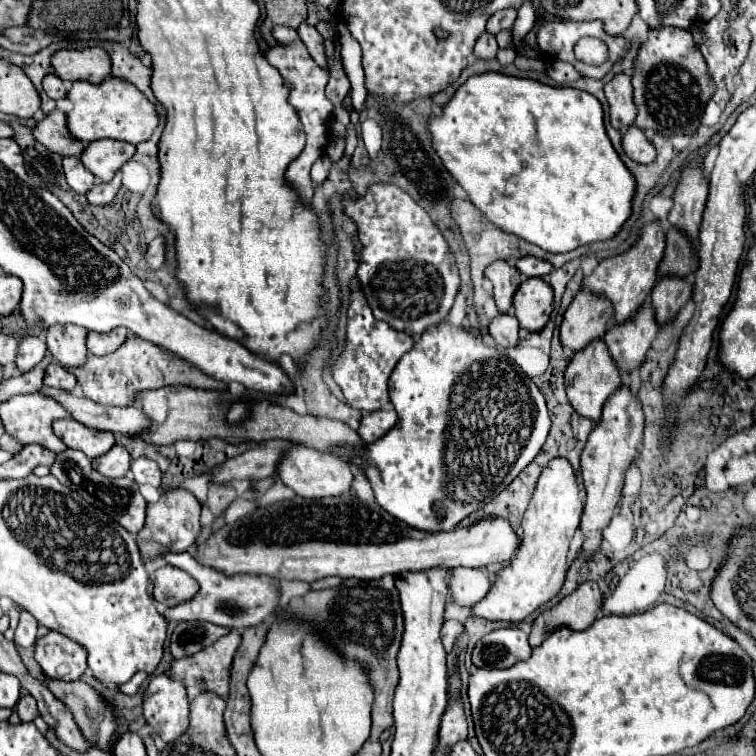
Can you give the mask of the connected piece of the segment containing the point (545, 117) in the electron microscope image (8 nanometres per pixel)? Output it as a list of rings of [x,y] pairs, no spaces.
[[[501,73],[473,75],[467,79],[467,83],[463,83],[457,89],[453,99],[443,107],[443,115],[431,117],[429,131],[433,135],[433,147],[435,147],[437,155],[441,157],[443,165],[451,171],[451,175],[457,179],[457,183],[469,193],[471,203],[501,231],[513,233],[513,235],[517,235],[517,237],[521,237],[533,245],[539,245],[541,249],[545,249],[549,253],[567,253],[567,251],[573,251],[581,245],[589,245],[593,241],[613,239],[619,233],[619,229],[623,227],[623,223],[631,217],[633,195],[637,189],[635,177],[631,175],[627,165],[621,161],[621,157],[617,155],[617,151],[613,149],[613,145],[605,133],[601,103],[585,91],[579,91],[573,87],[549,87],[549,85],[541,85],[541,83],[531,81],[531,79],[507,77]]]

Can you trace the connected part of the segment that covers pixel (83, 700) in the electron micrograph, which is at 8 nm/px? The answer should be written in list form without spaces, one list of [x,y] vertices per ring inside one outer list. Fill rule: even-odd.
[[[55,679],[47,681],[49,681],[49,691],[61,703],[67,705],[73,719],[81,727],[85,739],[93,747],[107,749],[111,735],[117,727],[113,707],[83,681],[73,681],[73,683],[55,681]]]

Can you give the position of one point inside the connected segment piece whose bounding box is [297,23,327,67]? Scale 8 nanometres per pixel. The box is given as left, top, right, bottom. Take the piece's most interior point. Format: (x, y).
(310, 36)

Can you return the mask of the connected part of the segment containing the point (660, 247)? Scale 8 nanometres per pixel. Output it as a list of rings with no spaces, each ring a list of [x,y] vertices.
[[[649,223],[643,227],[641,239],[633,249],[611,259],[603,259],[595,267],[595,271],[583,279],[583,287],[597,297],[607,297],[613,305],[613,321],[623,323],[637,313],[637,309],[645,303],[653,285],[657,283],[657,267],[659,261],[663,259],[663,251],[665,251],[663,229],[659,223]]]

